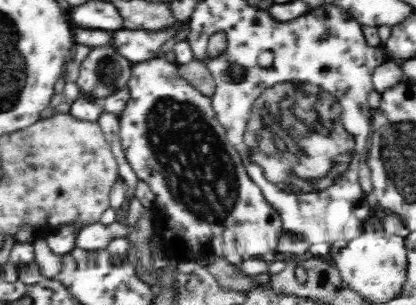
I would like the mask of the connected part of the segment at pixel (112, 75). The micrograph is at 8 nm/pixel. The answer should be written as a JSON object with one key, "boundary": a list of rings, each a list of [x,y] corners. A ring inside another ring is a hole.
{"boundary":[[[113,45],[90,48],[79,69],[76,83],[99,100],[125,88],[132,76],[132,63]]]}

